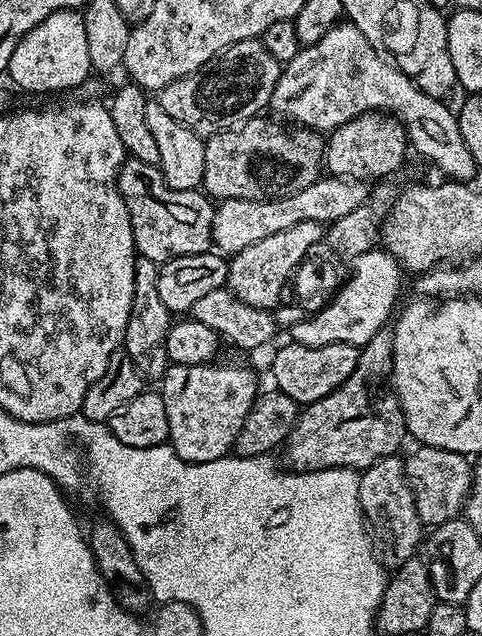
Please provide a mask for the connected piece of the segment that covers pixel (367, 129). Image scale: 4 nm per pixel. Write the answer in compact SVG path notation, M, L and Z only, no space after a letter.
M365 112L344 122L325 137L324 168L329 175L367 181L368 176L390 176L406 160L406 128L384 112Z

